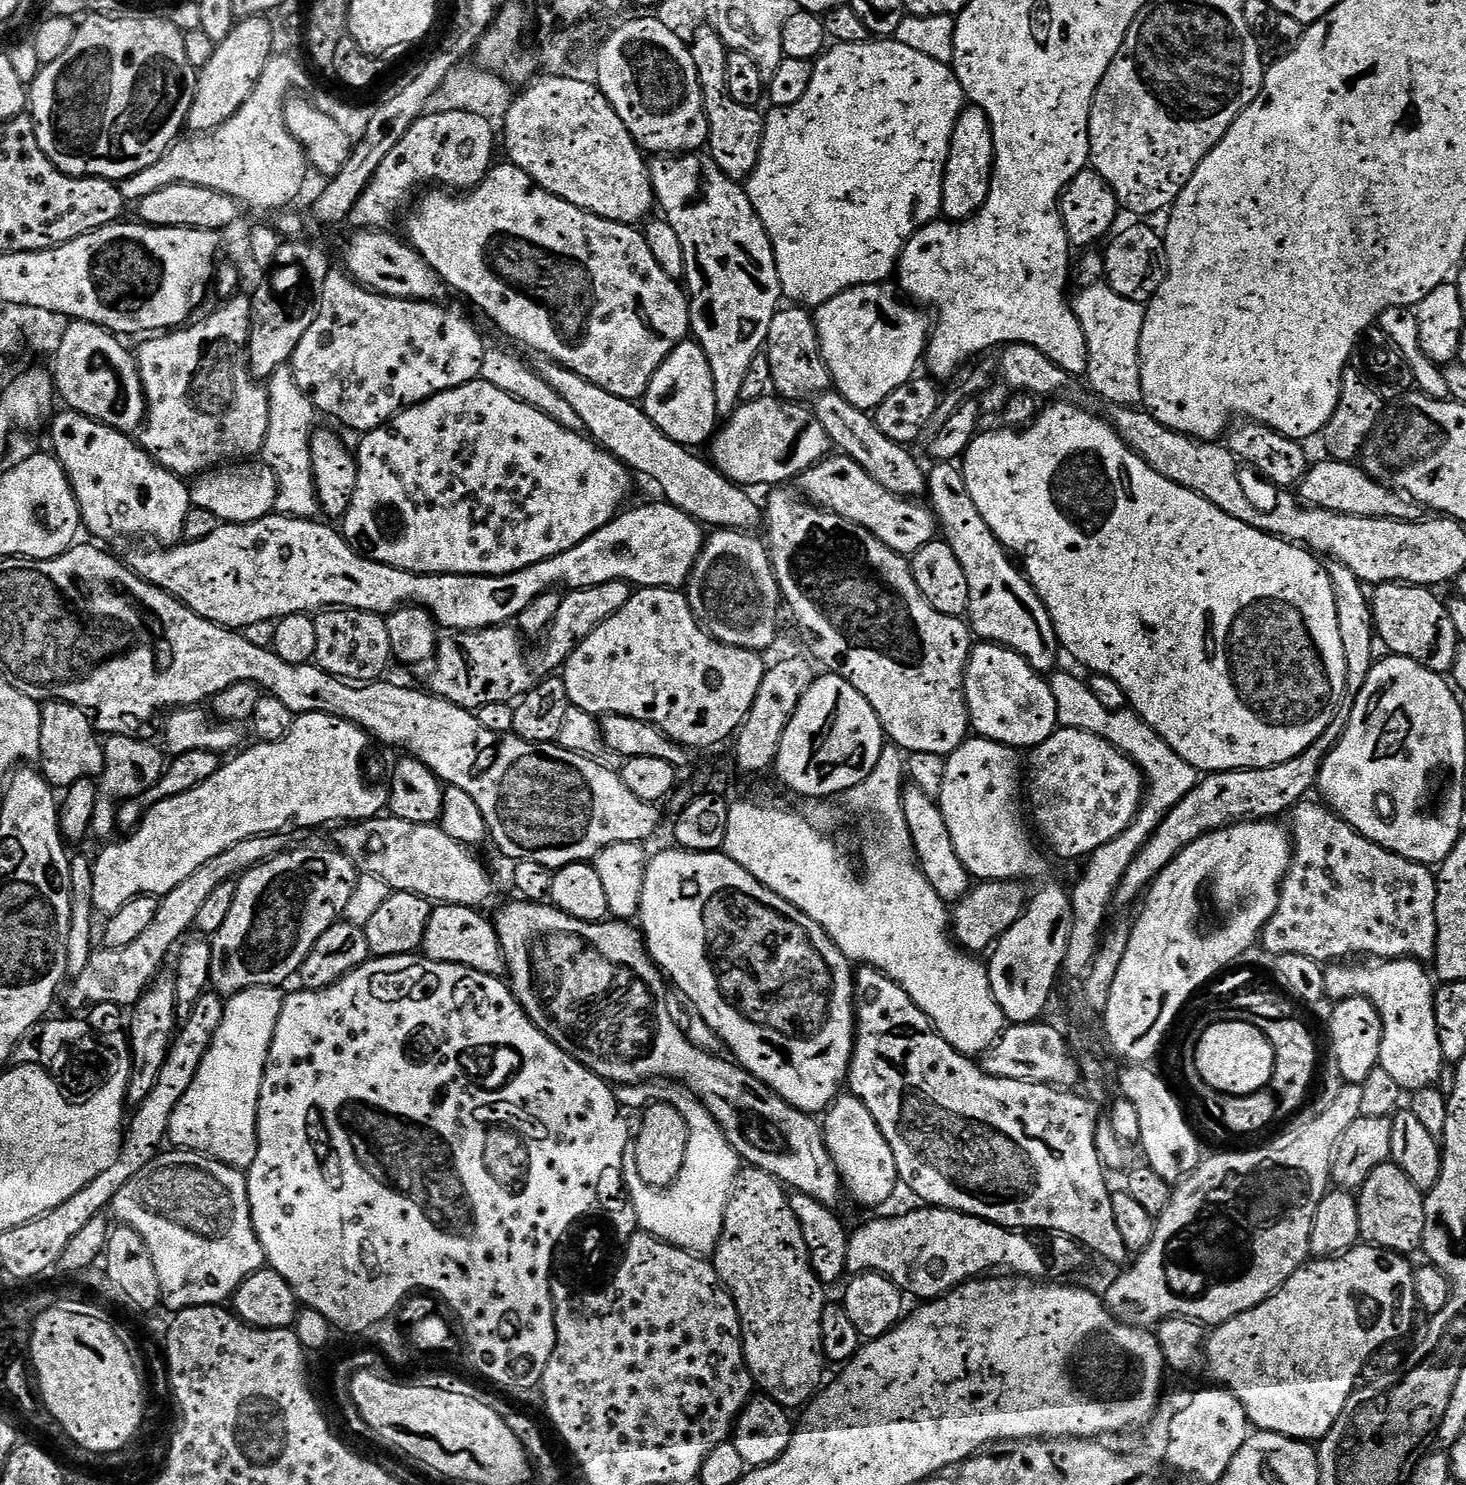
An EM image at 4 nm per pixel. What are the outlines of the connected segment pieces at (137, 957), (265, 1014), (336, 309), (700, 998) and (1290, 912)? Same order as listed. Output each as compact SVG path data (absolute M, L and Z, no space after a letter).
M287 835L255 836L246 838L246 842L238 842L238 846L230 846L230 850L222 850L218 858L210 858L203 866L198 866L186 882L174 886L165 896L159 897L158 914L154 914L154 922L130 946L121 948L105 948L93 951L86 965L86 970L77 980L71 981L72 989L68 992L69 1013L80 1014L87 1004L117 1004L124 1010L131 1009L148 991L151 983L161 973L164 959L173 955L174 949L184 937L193 931L198 910L206 903L206 898L222 886L222 882L236 880L258 864L273 860L289 847Z
M247 988L237 996L227 997L222 1022L214 1034L210 1050L206 1050L206 1058L202 1058L202 1066L198 1066L198 1074L194 1074L194 1082L190 1082L190 1090L182 1094L170 1118L167 1143L173 1149L198 1152L241 1170L252 1165L258 1154L258 1098L262 1090L270 1042L278 1026L278 1014L282 1014L284 997L285 993L280 988Z
M332 270L326 278L326 284L322 291L321 306L314 322L298 342L297 349L294 350L290 361L290 367L294 374L294 382L302 386L302 390L310 398L310 402L315 406L317 413L333 416L336 420L341 420L348 428L353 428L356 434L373 432L378 426L382 426L387 420L391 420L401 408L410 404L420 404L428 400L434 394L445 392L451 388L462 386L466 382L477 379L482 372L483 358L486 351L486 343L480 337L480 332L476 329L476 324L460 308L447 308L441 302L431 300L403 300L393 296L383 296L377 292L370 292L358 281L353 280L344 270Z
M675 846L669 847L669 852L660 852L653 855L648 862L646 870L646 882L642 886L642 902L640 903L639 927L642 929L644 943L648 946L648 954L656 961L656 967L664 973L665 977L673 985L677 984L679 995L690 998L706 1018L706 1026L718 1034L721 1045L729 1048L731 1059L739 1064L754 1078L758 1078L770 1090L774 1090L790 1106L809 1114L820 1114L828 1105L841 1095L848 1079L848 1069L852 1066L852 1047L856 1045L856 982L854 979L854 964L848 960L842 950L814 922L814 918L806 918L798 906L786 902L778 894L774 894L766 886L758 882L738 862L734 862L729 856L719 852L685 852L684 849Z
M1308 798L1301 800L1290 813L1292 864L1280 883L1278 906L1262 933L1262 948L1264 944L1267 955L1302 954L1302 958L1314 958L1321 962L1368 958L1364 956L1373 956L1376 962L1435 961L1438 922L1433 869L1427 864L1387 852L1382 845L1357 834L1333 809L1320 802L1311 804L1310 801Z

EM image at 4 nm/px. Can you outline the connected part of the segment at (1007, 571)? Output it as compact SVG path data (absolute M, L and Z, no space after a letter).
M936 462L931 465L933 468L929 467L927 469L928 473L928 491L926 493L927 499L932 499L930 501L930 507L932 513L936 515L936 522L939 531L942 533L943 540L950 546L950 550L954 550L955 556L958 557L958 562L962 562L962 571L966 573L966 582L970 585L970 606L966 613L966 619L975 635L979 637L981 641L987 642L989 644L1000 644L1004 648L1009 648L1014 650L1022 658L1026 658L1026 662L1038 673L1041 674L1051 674L1057 671L1058 665L1056 664L1062 657L1062 649L1060 647L1060 639L1056 637L1056 631L1054 626L1050 622L1050 614L1046 608L1041 604L1038 594L1032 588L1032 582L1028 579L1027 575L1019 567L1016 568L1012 565L1013 557L1009 555L1003 544L1001 544L998 537L990 530L990 526L986 526L986 518L982 518L982 514L978 514L978 506L974 506L974 498L970 498L970 490L966 490L966 482L964 481L963 471L955 463L952 462Z

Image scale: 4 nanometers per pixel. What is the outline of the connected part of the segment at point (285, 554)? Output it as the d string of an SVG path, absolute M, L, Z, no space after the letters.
M659 503L644 504L641 508L629 507L621 511L615 520L590 534L590 538L578 542L578 546L505 576L423 576L417 572L407 572L361 556L348 545L337 529L335 532L331 528L331 523L319 524L319 519L316 518L283 514L264 516L249 524L221 523L216 526L220 528L214 529L201 540L189 539L172 547L152 546L149 552L144 548L132 548L128 552L126 563L135 576L140 576L146 583L168 592L175 600L182 601L187 608L194 610L194 614L233 630L248 630L244 628L264 624L267 620L275 622L282 616L299 612L315 614L329 608L353 608L387 614L405 606L415 606L425 608L437 625L441 629L448 628L444 630L449 633L477 632L483 628L511 625L520 617L522 610L526 610L526 606L530 606L530 602L538 598L538 594L553 590L602 586L602 582L615 580L625 580L637 589L683 589L704 548L706 532L700 521L690 514L670 503Z

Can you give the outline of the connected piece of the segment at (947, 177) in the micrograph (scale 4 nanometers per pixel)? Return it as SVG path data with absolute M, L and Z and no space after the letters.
M966 106L961 110L948 151L948 161L944 167L942 186L943 219L950 221L968 220L980 211L986 202L992 185L992 169L996 166L996 142L998 136L990 118L981 108Z

